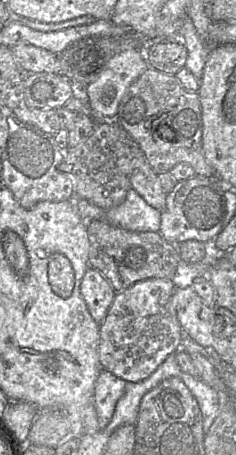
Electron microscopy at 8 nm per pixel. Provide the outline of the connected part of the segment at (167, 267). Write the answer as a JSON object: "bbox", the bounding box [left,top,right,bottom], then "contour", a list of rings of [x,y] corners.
{"bbox":[86,219,181,293],"contour":[[[102,219],[86,223],[89,238],[89,266],[98,270],[116,293],[151,278],[170,279],[178,284],[176,273],[181,261],[179,244],[168,242],[159,232],[129,231]]]}

